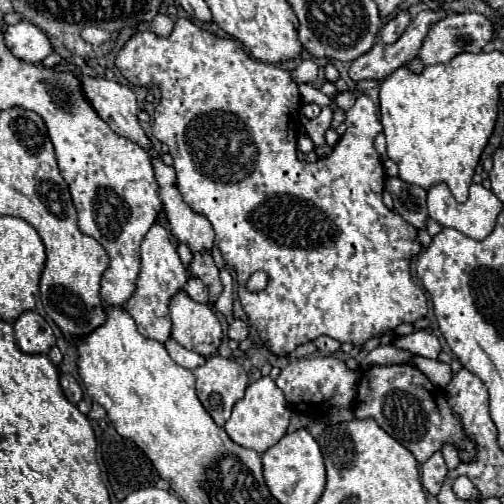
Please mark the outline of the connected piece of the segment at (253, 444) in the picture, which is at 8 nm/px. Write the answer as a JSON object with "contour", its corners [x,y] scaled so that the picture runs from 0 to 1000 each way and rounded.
{"contour":[[[516,748],[512,756],[492,764],[484,788],[464,804],[460,823],[448,835],[444,851],[464,879],[488,891],[504,891],[512,903],[520,903],[528,891],[548,883],[567,863],[575,823],[579,823],[579,812],[563,792],[563,780],[548,768],[548,760],[536,748]]]}

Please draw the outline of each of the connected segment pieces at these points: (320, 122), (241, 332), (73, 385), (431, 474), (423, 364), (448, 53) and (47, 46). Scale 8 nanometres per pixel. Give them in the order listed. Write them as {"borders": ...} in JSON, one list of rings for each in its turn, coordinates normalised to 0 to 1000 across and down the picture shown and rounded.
{"borders":[[[[639,212],[635,228],[623,232],[623,236],[603,252],[603,260],[607,260],[611,272],[619,276],[623,292],[635,292],[635,288],[647,284],[647,280],[643,280],[643,264],[651,260],[655,244],[659,244],[659,220],[655,220],[655,212]]],[[[464,633],[464,637],[456,641],[452,669],[464,673],[464,677],[484,677],[484,673],[492,669],[492,649],[488,649],[488,641],[476,637],[476,633]]],[[[119,744],[119,764],[123,764],[123,776],[127,776],[127,784],[139,800],[147,800],[147,804],[159,800],[163,772],[159,772],[155,756],[143,744]]],[[[865,895],[845,919],[837,919],[837,962],[849,970],[849,978],[869,982],[869,970],[877,966],[885,935],[889,931],[873,895]]],[[[817,708],[817,716],[813,716],[825,732],[833,732],[865,768],[885,768],[889,760],[893,760],[893,752],[897,752],[897,732],[893,732],[893,724],[885,724],[885,720],[873,720],[873,716],[865,716],[865,712],[845,712],[845,708]]],[[[901,26],[881,34],[877,42],[861,46],[853,65],[845,69],[845,81],[829,105],[829,113],[821,113],[810,133],[825,145],[833,145],[845,129],[865,129],[865,125],[885,125],[893,121],[901,109],[933,101],[933,105],[952,105],[960,97],[960,89],[980,73],[980,50],[972,38],[964,38],[952,26]]],[[[52,42],[16,50],[16,58],[8,62],[8,77],[16,97],[36,117],[48,117],[60,125],[79,125],[87,113],[95,113],[107,101],[91,65],[79,54]]]]}

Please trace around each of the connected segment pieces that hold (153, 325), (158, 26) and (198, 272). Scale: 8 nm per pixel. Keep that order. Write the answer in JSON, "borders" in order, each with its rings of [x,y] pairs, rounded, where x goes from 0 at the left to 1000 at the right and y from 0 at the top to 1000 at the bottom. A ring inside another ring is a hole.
{"borders":[[[[306,442],[298,450],[298,458],[290,462],[282,490],[278,490],[278,506],[282,506],[282,534],[274,546],[274,573],[242,605],[242,613],[250,613],[266,629],[274,657],[286,669],[329,681],[337,673],[337,657],[341,657],[333,601],[337,601],[337,589],[365,569],[365,562],[373,558],[373,542],[369,542],[369,530],[361,526],[361,518],[349,502],[349,490],[337,482],[337,466],[313,442]]],[[[313,26],[306,34],[306,62],[317,69],[317,73],[333,73],[341,65],[341,54],[345,54],[345,42],[337,34],[329,34],[325,26]]],[[[385,502],[385,514],[381,514],[377,530],[373,530],[373,542],[381,550],[401,554],[401,562],[413,569],[413,581],[417,581],[413,597],[417,597],[417,605],[425,605],[433,585],[440,581],[440,562],[437,562],[437,550],[433,550],[433,534],[429,534],[429,526],[421,518],[421,506]]]]}

